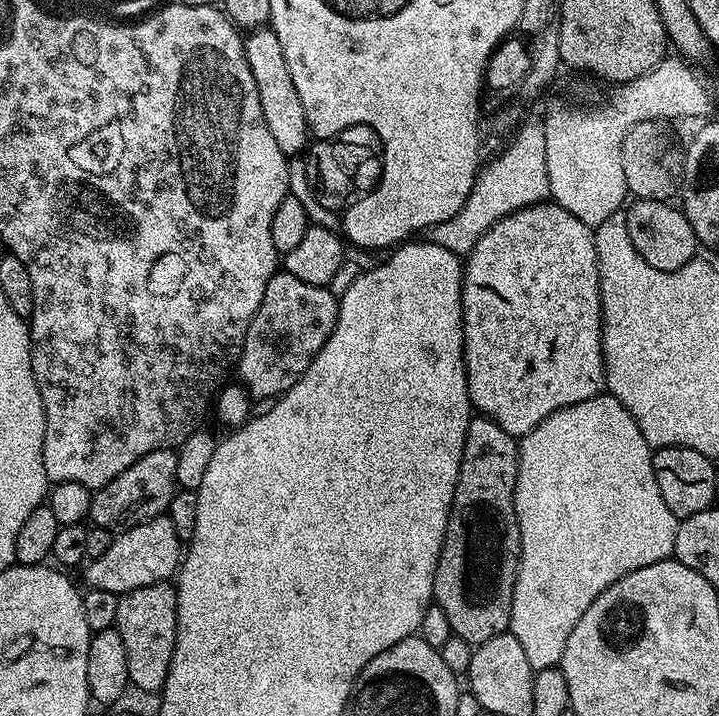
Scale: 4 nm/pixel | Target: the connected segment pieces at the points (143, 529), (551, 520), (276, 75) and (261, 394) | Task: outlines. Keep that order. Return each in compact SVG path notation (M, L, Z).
M167 515L156 516L153 520L142 522L130 530L113 535L110 542L110 550L101 556L93 556L83 565L85 585L88 588L98 590L110 590L117 594L123 594L130 590L138 590L142 586L162 584L171 581L175 577L182 559L182 541L180 535L174 530L174 522L168 520Z
M601 394L594 398L586 398L586 402L578 402L574 406L566 406L554 414L550 414L530 434L519 437L518 447L518 478L514 486L514 514L518 518L518 530L520 531L520 568L516 572L514 582L514 598L510 610L510 622L508 627L514 638L522 645L522 651L530 662L533 673L541 672L547 668L557 667L566 650L566 641L570 639L570 630L578 626L578 618L590 610L590 602L598 598L598 594L605 592L614 582L621 580L626 574L634 570L642 570L642 566L654 566L658 562L669 559L674 550L674 534L678 518L666 506L662 499L662 490L658 490L658 478L654 478L654 466L652 465L653 449L649 448L646 438L642 438L642 430L638 430L638 422L614 398L611 394Z
M268 26L249 31L243 37L243 41L246 62L250 66L250 74L254 74L254 86L258 86L258 102L262 102L262 118L266 118L266 127L284 156L299 156L310 143L310 133L306 122L306 110L302 110L298 90L294 90L294 78L290 78L290 66L286 66L286 54L282 54L282 42L278 42L278 34L274 34Z
M277 270L270 282L266 282L262 306L258 314L254 314L242 346L238 373L248 395L257 401L271 401L288 392L335 330L339 309L338 298L331 287L310 286L310 282L294 278L294 274Z

